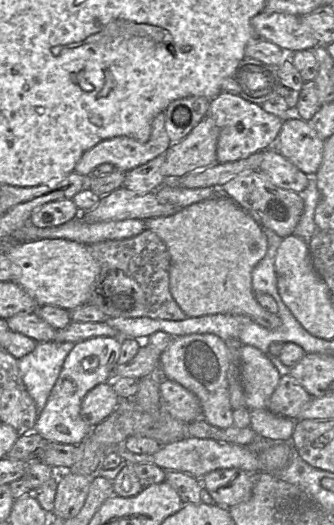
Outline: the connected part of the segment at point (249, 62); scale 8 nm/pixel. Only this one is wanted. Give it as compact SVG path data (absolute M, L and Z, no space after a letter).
M244 57L224 76L221 90L261 105L280 94L277 66Z

